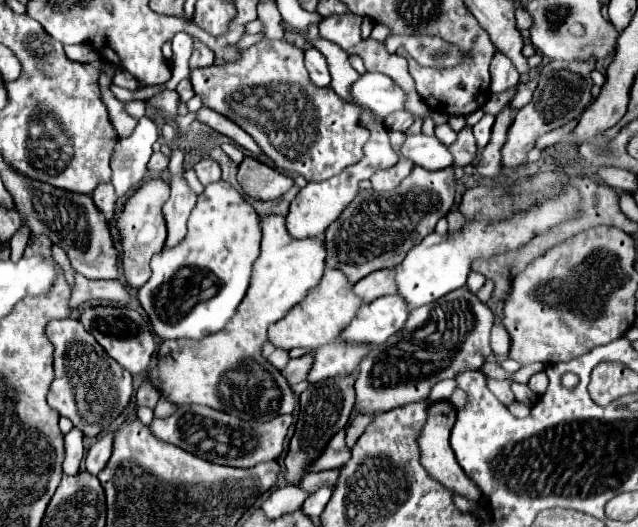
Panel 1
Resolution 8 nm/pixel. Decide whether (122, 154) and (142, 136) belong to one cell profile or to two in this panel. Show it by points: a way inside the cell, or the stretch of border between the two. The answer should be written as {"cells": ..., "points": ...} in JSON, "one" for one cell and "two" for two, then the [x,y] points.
{"cells":"one","points":[[132,147]]}

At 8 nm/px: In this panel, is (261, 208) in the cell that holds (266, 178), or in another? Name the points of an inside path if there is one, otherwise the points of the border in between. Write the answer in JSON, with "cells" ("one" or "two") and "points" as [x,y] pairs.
{"cells":"two","points":[[252,198],[263,201],[276,200],[276,198],[281,198],[295,185]]}

